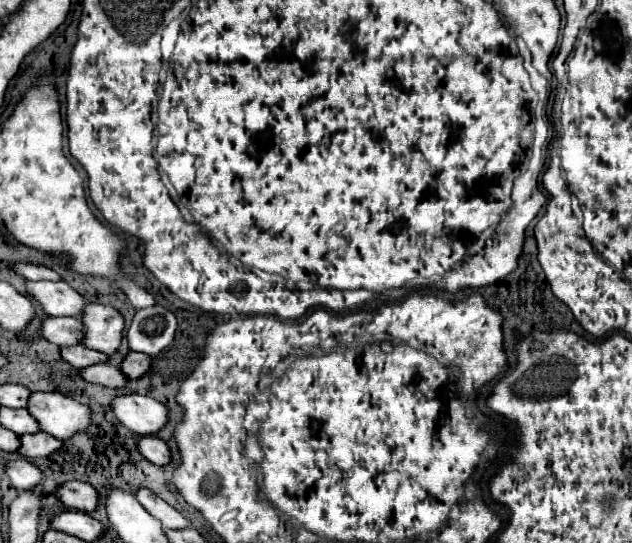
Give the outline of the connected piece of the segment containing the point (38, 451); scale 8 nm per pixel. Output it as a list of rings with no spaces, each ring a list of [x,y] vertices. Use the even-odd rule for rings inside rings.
[[[32,433],[32,435],[20,435],[20,449],[18,453],[26,459],[38,459],[38,457],[48,457],[50,453],[58,451],[62,447],[62,441],[54,439],[52,435]]]

